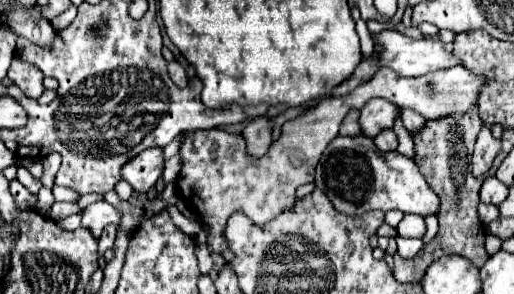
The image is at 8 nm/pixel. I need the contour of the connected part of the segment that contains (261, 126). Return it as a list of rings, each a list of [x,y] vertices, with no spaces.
[[[254,117],[246,127],[244,127],[244,137],[248,143],[248,153],[254,157],[262,157],[270,143],[272,143],[272,131],[270,131],[270,117]]]

